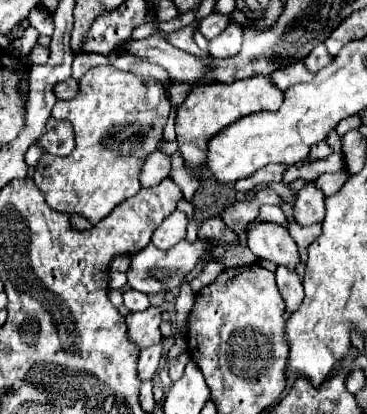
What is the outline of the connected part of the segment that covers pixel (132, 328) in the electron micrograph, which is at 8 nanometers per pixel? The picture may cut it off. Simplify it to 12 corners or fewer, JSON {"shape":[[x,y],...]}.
{"shape":[[163,310],[129,312],[129,338],[147,348],[159,344]]}

